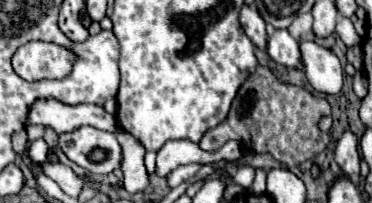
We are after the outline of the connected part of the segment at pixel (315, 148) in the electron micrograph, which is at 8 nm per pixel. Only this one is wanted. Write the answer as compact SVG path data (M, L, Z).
M256 66L256 72L250 74L248 80L240 86L226 120L216 128L210 128L202 136L198 146L202 150L214 152L228 140L238 140L246 146L246 150L256 154L268 152L276 160L292 168L296 164L302 164L304 160L312 160L328 146L330 136L318 128L318 120L322 116L330 116L330 104L326 102L326 98L316 98L304 88L284 84L270 72L270 68Z

